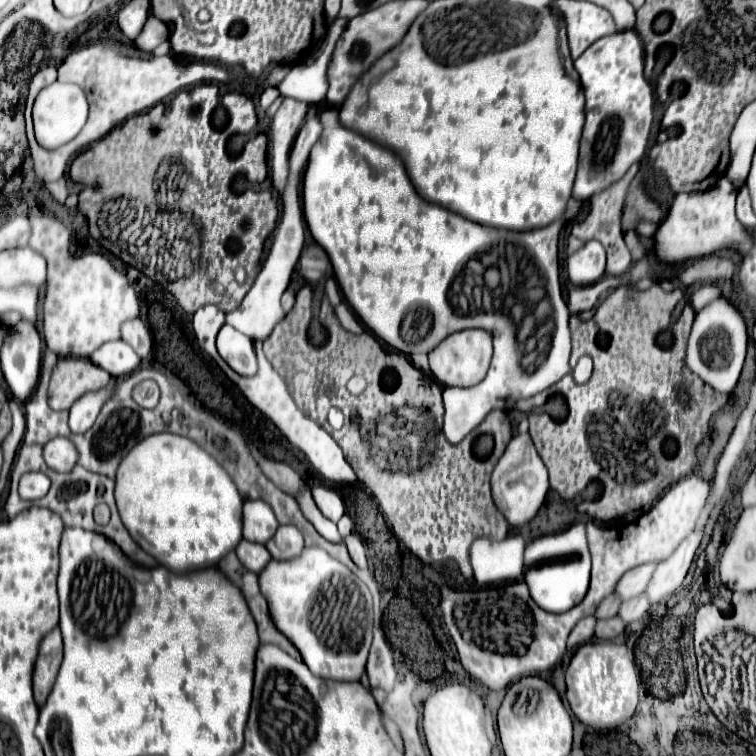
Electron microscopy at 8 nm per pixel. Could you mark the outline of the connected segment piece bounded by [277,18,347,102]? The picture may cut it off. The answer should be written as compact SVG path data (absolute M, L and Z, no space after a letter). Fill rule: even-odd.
M337 18L331 22L318 51L307 60L291 66L289 74L281 80L281 84L277 86L281 96L307 100L307 102L325 100L325 94L329 88L329 82L327 82L329 60L345 26L347 26L347 18Z

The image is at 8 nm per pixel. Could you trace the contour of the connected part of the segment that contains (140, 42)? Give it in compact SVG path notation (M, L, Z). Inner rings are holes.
M149 16L149 24L145 24L145 32L141 32L135 44L143 52L153 52L153 48L165 40L167 40L167 26L155 16Z

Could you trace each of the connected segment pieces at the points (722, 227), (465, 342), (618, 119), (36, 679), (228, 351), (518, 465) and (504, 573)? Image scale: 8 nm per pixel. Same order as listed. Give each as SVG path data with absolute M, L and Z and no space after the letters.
M725 176L719 178L715 188L709 188L705 192L677 194L669 210L669 216L661 222L655 234L655 248L659 258L669 264L675 264L715 254L721 248L735 248L739 254L749 252L749 248L753 246L753 238L735 218L735 196L737 192Z
M461 330L457 334L447 336L431 354L429 354L429 366L435 378L443 386L473 386L481 382L487 374L491 356L493 356L493 344L491 334L487 330Z
M635 30L615 32L597 40L575 60L575 70L579 72L581 86L587 98L587 104L585 104L587 120L585 120L583 138L581 138L579 170L577 170L577 178L573 186L575 190L573 196L577 200L589 200L589 196L619 182L629 170L629 166L641 162L649 144L649 134L653 124L653 90L643 76L643 44Z
M55 626L39 644L39 656L35 662L35 672L33 672L33 694L35 694L35 702L37 706L43 706L55 676L59 672L63 660L63 642L61 642L61 630L59 626Z
M225 324L219 330L217 336L217 350L221 358L237 372L243 376L253 376L257 372L257 358L255 358L255 348L249 336L243 332L237 332L229 324Z
M529 434L513 436L505 454L499 458L499 462L493 470L491 488L493 488L493 500L495 500L497 508L505 514L505 518L509 520L511 526L519 528L537 514L537 510L541 508L545 494L549 490L549 482L547 482L547 468L541 462Z
M519 532L509 534L505 540L493 540L485 536L475 538L469 548L469 560L477 584L483 586L491 582L521 580L525 572L523 550L525 540Z

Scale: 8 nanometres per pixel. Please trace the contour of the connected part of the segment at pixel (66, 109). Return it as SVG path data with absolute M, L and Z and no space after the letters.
M53 82L51 86L43 88L33 106L33 122L35 122L35 136L43 148L59 148L73 140L87 122L87 96L77 84L67 82Z

